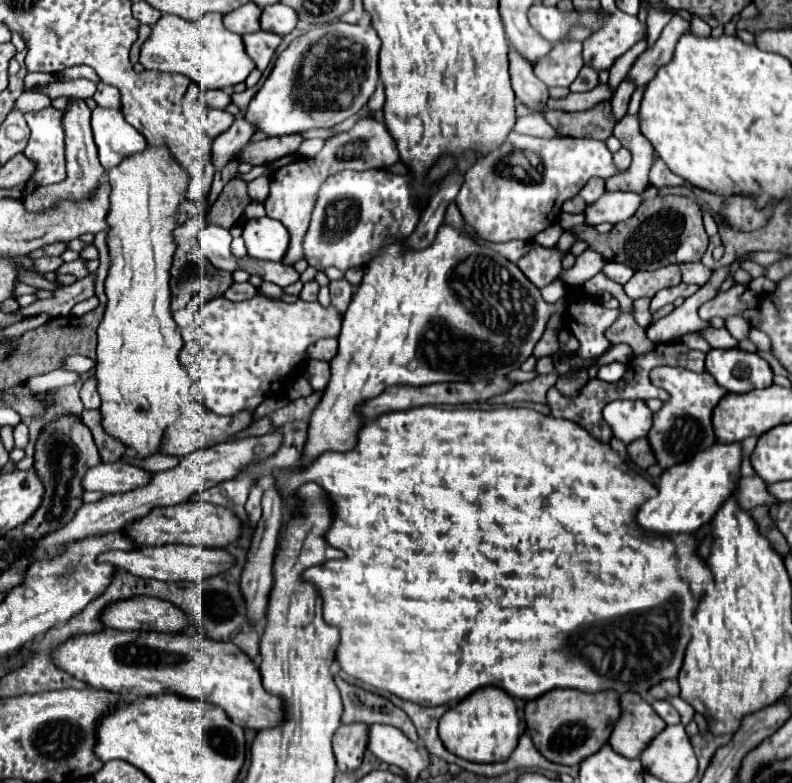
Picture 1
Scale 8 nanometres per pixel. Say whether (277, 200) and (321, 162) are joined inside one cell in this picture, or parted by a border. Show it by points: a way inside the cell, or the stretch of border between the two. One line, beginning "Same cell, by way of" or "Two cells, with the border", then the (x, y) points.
Same cell, by way of (277, 199)

